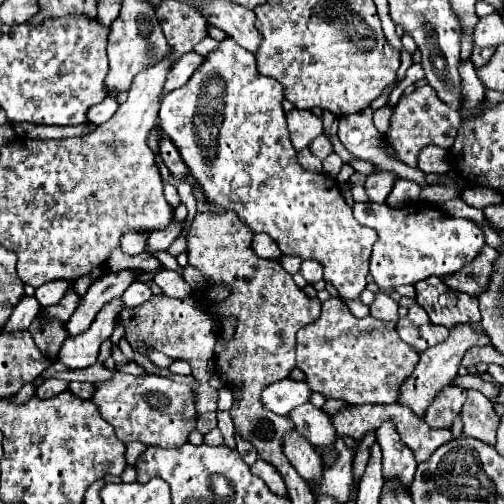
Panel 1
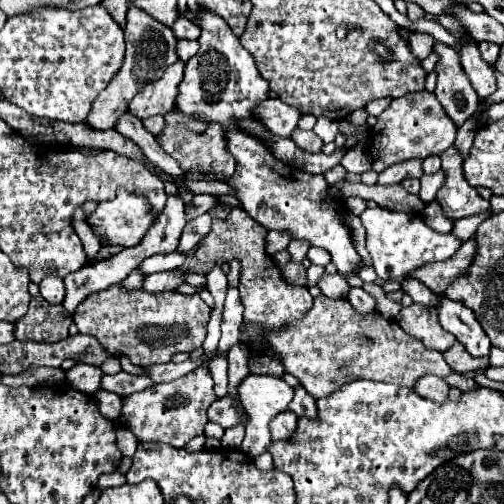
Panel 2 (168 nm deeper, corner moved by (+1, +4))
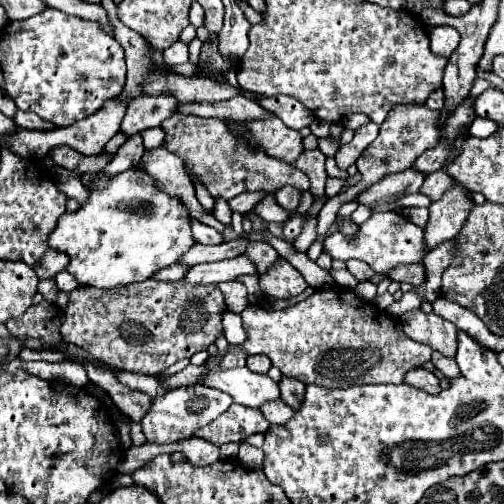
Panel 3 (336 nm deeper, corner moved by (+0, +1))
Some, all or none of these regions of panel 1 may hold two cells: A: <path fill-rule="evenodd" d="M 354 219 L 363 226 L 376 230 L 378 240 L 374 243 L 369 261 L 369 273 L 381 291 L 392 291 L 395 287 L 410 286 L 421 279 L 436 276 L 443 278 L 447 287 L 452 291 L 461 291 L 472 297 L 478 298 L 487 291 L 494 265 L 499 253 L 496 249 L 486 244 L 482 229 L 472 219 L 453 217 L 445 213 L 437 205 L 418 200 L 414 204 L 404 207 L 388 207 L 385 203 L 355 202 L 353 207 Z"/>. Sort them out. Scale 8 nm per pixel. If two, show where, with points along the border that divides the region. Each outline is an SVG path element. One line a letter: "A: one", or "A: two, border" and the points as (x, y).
A: two, border (486, 244), (459, 270), (452, 274), (447, 274), (443, 278)

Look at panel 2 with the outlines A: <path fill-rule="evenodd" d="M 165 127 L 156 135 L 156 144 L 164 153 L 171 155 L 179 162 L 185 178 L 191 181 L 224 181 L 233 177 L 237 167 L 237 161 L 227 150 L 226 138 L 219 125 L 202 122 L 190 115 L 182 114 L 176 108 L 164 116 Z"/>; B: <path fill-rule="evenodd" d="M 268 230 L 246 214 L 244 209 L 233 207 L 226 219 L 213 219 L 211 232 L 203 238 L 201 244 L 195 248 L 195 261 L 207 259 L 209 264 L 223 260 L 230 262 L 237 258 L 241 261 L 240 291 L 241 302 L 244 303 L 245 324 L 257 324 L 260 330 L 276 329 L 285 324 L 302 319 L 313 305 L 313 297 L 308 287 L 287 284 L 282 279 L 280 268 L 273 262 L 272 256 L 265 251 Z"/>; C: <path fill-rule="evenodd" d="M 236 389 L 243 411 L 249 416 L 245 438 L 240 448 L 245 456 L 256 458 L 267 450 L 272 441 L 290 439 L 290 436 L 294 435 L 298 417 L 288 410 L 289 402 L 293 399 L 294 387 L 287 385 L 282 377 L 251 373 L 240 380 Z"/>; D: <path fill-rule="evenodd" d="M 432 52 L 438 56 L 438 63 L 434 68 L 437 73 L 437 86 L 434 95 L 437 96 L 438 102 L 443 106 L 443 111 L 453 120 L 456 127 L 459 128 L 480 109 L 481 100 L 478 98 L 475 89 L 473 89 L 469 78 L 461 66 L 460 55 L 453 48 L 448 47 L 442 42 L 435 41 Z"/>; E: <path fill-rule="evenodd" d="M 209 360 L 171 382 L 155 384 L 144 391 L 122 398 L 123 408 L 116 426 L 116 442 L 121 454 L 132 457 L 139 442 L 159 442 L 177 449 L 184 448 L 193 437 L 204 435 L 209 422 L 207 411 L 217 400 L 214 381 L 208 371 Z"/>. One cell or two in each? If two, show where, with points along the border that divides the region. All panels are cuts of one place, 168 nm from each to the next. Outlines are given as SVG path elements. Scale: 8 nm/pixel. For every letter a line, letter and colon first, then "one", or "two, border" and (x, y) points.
A: one
B: one
C: two, border (287, 410), (282, 410), (268, 423), (267, 426), (272, 440)
D: one
E: two, border (118, 424), (126, 426), (140, 441)

